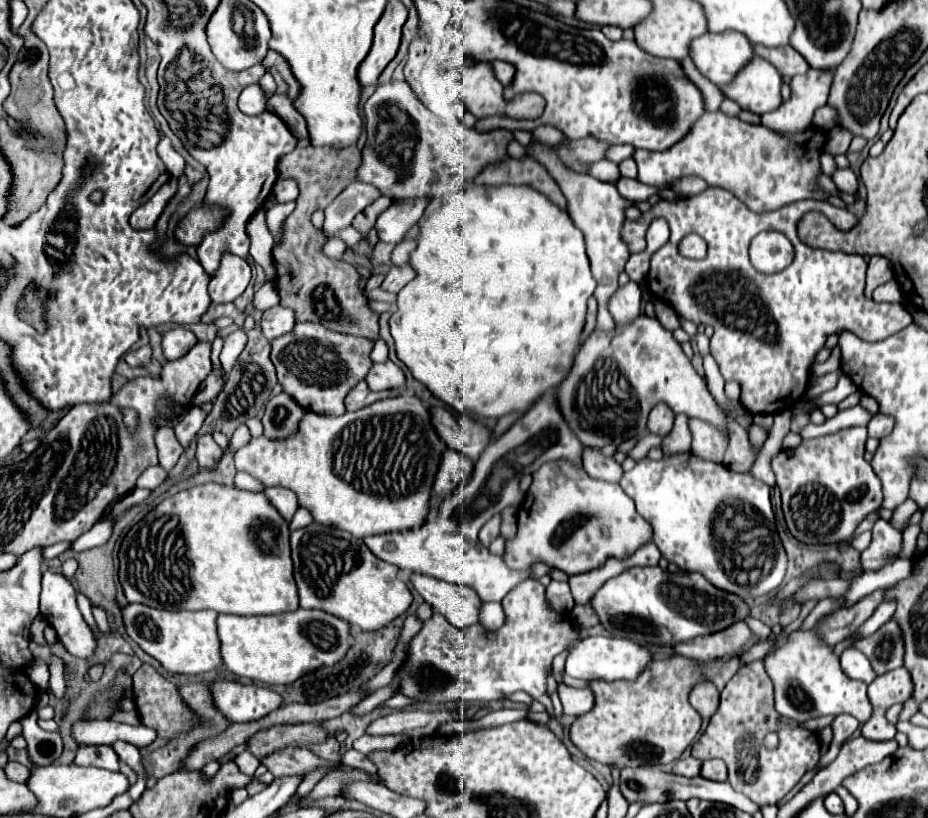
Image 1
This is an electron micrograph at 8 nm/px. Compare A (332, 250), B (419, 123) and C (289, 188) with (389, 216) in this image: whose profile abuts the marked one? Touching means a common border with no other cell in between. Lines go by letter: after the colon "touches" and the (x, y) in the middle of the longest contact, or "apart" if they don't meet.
A: apart
B: touches (410, 198)
C: apart

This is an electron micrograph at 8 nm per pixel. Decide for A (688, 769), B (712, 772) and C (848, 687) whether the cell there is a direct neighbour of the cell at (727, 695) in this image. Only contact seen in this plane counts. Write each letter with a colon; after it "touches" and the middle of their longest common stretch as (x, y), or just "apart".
A: touches (695, 757)
B: touches (723, 762)
C: touches (772, 688)

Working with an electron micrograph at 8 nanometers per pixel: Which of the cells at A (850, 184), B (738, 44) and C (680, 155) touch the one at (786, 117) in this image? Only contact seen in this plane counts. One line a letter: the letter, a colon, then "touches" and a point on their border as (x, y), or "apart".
A: apart
B: apart
C: touches (783, 133)

